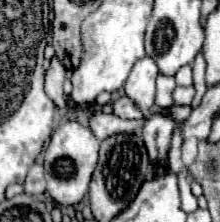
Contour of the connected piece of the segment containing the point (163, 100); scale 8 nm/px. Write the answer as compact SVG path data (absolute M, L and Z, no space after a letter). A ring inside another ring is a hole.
M159 74L159 78L157 78L157 98L155 98L155 104L161 106L161 108L169 108L173 104L173 100L171 100L173 88L175 88L175 84L167 84L167 78L163 78L163 74Z

